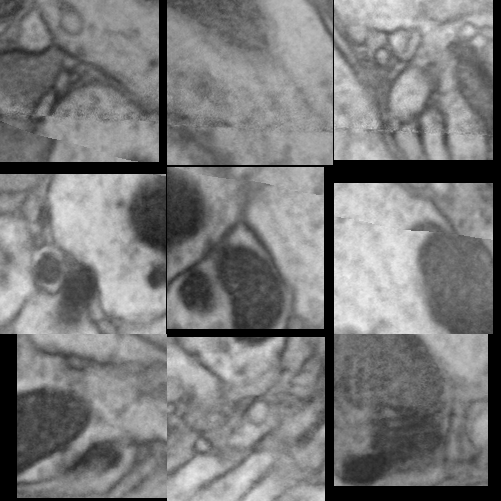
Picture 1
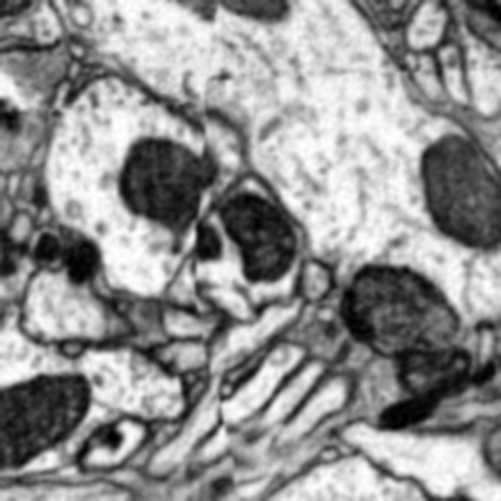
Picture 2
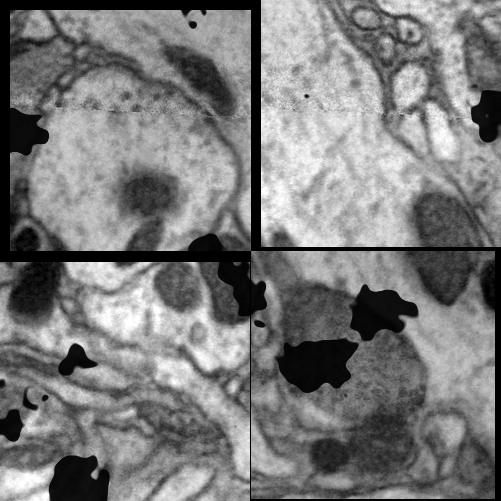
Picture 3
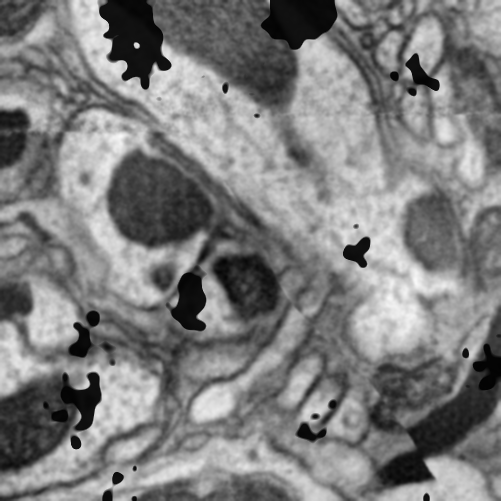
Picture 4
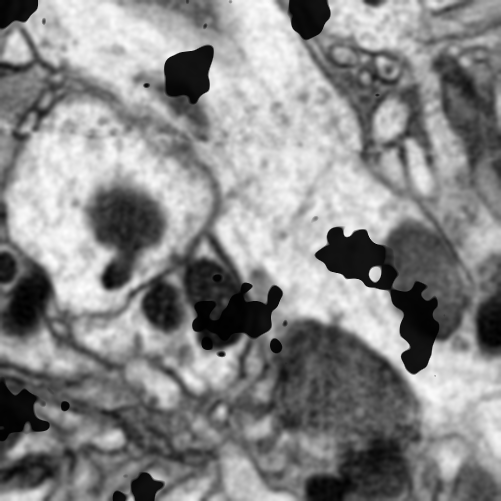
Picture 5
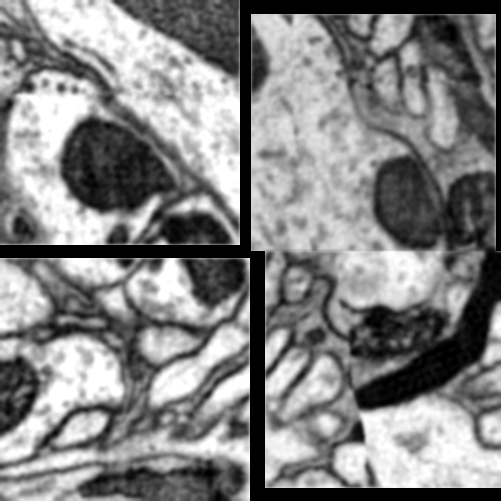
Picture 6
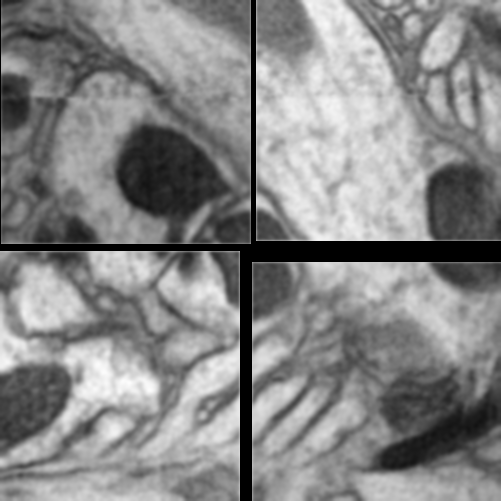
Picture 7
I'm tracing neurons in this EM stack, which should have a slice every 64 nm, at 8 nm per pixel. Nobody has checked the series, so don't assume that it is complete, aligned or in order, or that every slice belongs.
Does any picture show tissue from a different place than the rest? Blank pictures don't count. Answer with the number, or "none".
none

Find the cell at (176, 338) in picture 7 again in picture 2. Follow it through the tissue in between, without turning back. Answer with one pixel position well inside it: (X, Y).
(184, 357)

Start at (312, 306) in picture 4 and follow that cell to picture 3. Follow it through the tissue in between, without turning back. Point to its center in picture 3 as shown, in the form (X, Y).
(260, 335)

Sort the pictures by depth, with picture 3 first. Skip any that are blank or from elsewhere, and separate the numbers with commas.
3, 5, 1, 2, 7, 6, 4

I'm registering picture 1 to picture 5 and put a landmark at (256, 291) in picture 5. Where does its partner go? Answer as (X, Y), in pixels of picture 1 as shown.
(293, 278)

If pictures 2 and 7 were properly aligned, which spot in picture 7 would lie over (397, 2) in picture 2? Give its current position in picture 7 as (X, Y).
(410, 25)

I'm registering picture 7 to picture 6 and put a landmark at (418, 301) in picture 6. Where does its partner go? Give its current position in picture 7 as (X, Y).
(447, 361)

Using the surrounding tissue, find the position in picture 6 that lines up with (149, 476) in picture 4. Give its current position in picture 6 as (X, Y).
(110, 451)

